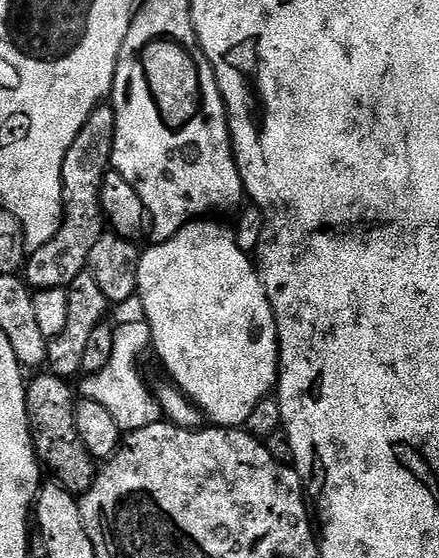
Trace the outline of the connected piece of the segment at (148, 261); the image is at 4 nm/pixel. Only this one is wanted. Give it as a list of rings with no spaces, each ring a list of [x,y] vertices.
[[[196,221],[194,223],[188,223],[186,227],[183,227],[175,234],[172,239],[169,241],[165,241],[164,243],[156,243],[154,245],[148,246],[148,251],[144,250],[139,257],[139,290],[137,292],[138,302],[143,302],[143,313],[141,313],[142,318],[146,320],[149,325],[149,329],[152,331],[152,339],[151,339],[151,347],[153,351],[159,354],[159,359],[163,362],[163,367],[165,370],[171,374],[170,382],[174,384],[174,386],[178,387],[180,391],[183,392],[184,395],[187,396],[188,399],[191,400],[192,403],[195,404],[196,407],[199,408],[200,412],[204,416],[207,415],[212,424],[221,426],[221,427],[238,427],[242,428],[244,424],[247,422],[247,418],[249,417],[249,413],[253,413],[253,409],[257,409],[257,405],[260,401],[265,398],[268,398],[272,394],[273,388],[276,386],[277,380],[279,378],[279,334],[277,333],[277,325],[275,324],[275,314],[273,313],[273,309],[269,305],[269,297],[265,293],[265,289],[263,288],[263,276],[259,274],[256,264],[253,262],[252,256],[248,254],[248,252],[243,251],[239,248],[239,240],[237,238],[236,232],[234,230],[231,231],[227,227],[222,227],[219,223],[207,223],[211,221]]]

